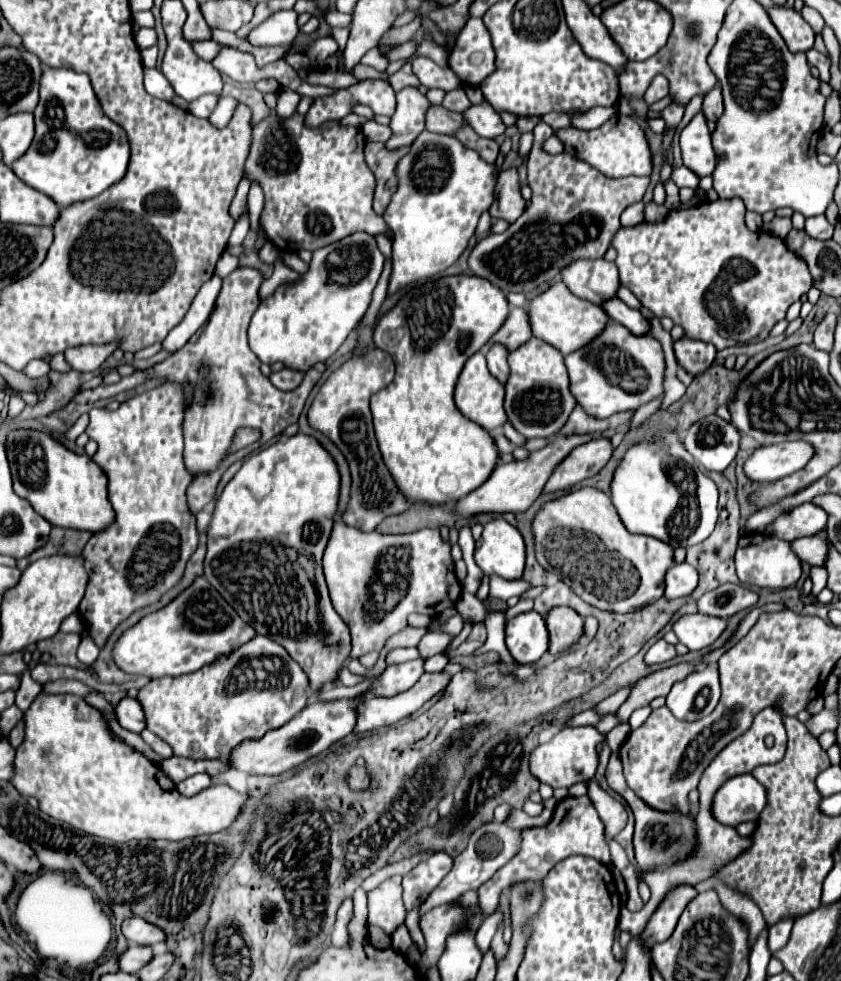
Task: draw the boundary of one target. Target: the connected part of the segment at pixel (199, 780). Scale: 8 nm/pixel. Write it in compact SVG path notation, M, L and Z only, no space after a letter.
M196 774L196 776L192 776L192 778L188 778L188 780L180 782L180 784L176 784L176 788L178 788L178 792L182 796L194 796L194 794L202 792L208 786L210 786L210 776L208 774Z

